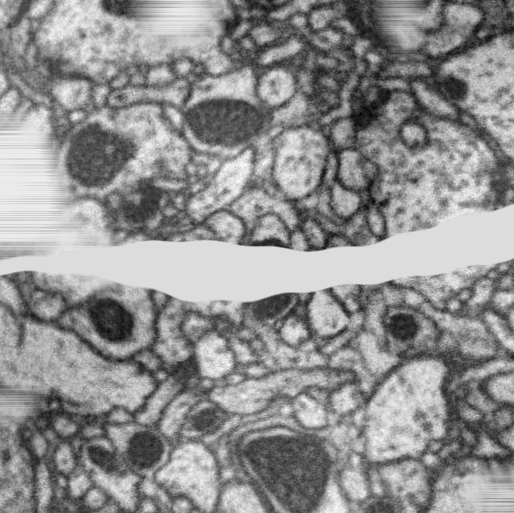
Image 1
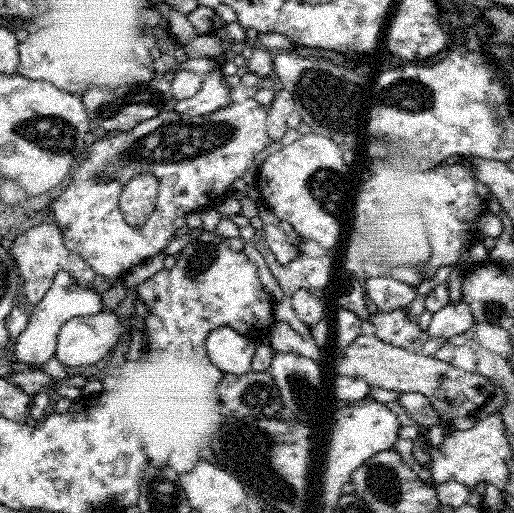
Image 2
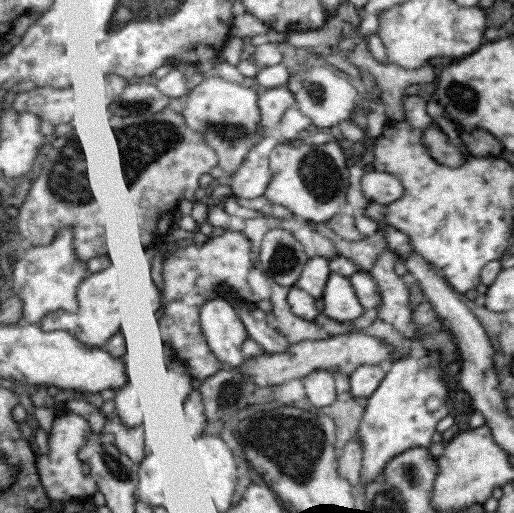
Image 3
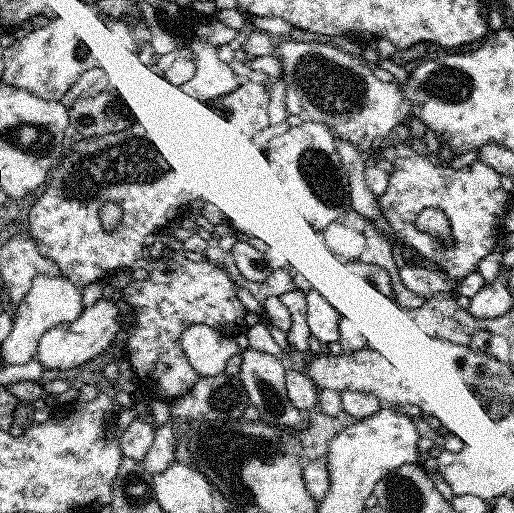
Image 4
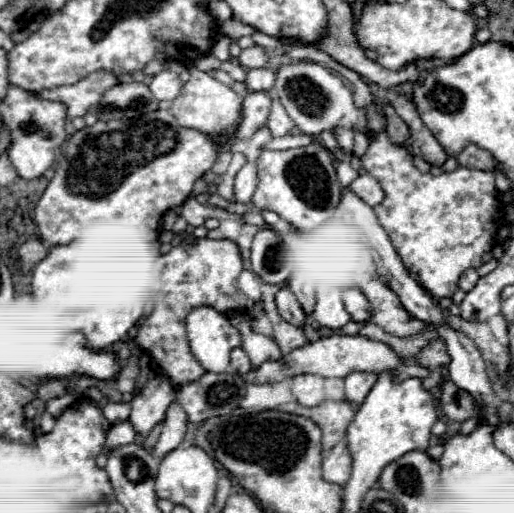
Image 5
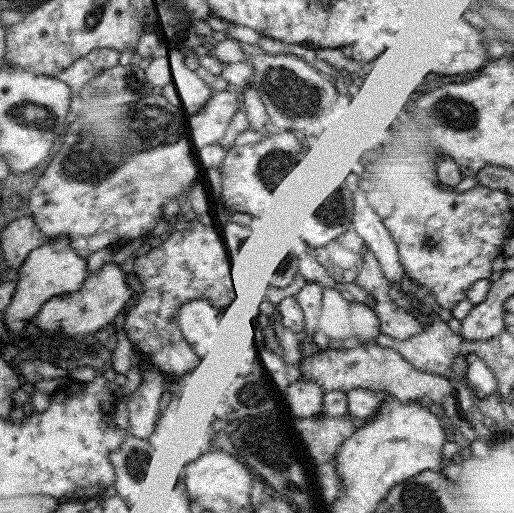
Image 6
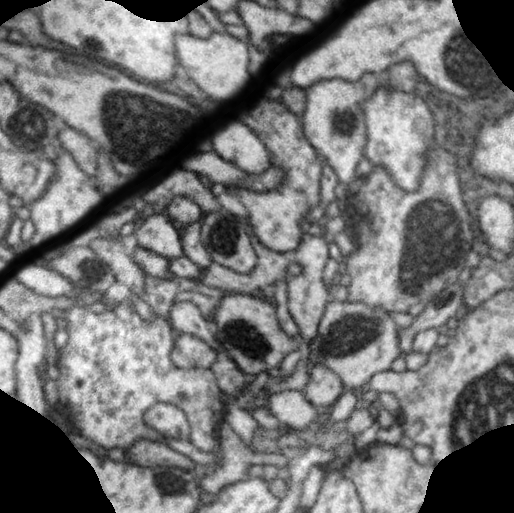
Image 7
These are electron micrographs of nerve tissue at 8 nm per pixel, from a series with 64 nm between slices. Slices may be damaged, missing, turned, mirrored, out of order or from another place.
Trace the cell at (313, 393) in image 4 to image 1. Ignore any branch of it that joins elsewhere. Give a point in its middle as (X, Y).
(309, 414)

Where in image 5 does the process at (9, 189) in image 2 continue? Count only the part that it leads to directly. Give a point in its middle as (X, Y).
(5, 174)

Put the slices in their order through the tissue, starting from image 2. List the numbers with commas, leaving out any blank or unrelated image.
2, 4, 6, 5, 3, 7, 1

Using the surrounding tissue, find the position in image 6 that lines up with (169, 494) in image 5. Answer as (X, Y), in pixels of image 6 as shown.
(195, 495)

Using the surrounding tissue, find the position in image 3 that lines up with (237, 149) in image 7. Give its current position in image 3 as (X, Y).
(225, 323)

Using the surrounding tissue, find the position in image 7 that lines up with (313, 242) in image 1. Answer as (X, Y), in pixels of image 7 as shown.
(191, 266)

